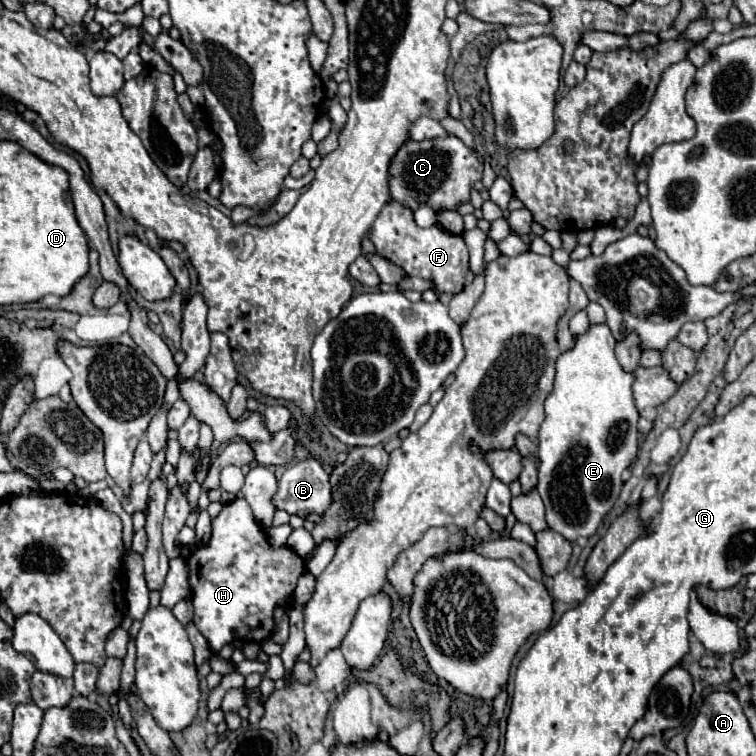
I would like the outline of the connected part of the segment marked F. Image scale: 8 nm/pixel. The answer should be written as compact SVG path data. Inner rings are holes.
M388 203L370 229L370 239L376 245L378 253L388 261L402 267L408 275L418 275L424 279L432 279L436 289L442 293L458 293L464 287L464 277L468 273L468 249L460 235L446 233L438 227L422 229L416 225L410 209Z

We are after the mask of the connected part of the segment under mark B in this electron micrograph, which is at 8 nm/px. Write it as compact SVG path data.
M316 459L290 465L278 481L278 491L272 497L272 505L290 515L322 515L330 507L328 473Z

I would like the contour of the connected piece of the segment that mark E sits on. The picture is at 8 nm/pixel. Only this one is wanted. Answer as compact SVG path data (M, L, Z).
M592 325L588 333L576 337L576 347L562 353L556 363L554 391L546 399L546 419L538 433L538 493L546 505L546 521L550 529L576 541L578 537L592 537L604 515L616 503L622 489L622 471L630 467L638 451L638 409L632 397L634 375L626 373L614 353L616 339L608 325Z

